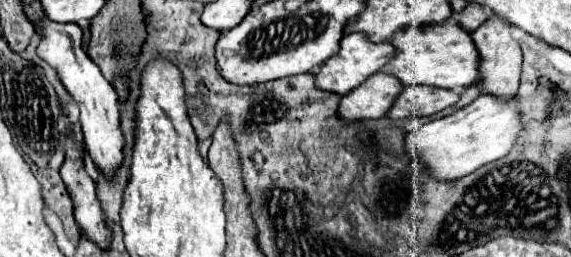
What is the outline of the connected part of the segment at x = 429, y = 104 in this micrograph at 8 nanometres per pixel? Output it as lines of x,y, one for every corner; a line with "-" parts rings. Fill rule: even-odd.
409,86
403,88
403,92
395,98
393,106
385,114
391,120
407,118
407,116
433,116
435,112
441,112
449,106
453,106
459,100
459,94
443,88
431,88
431,86

